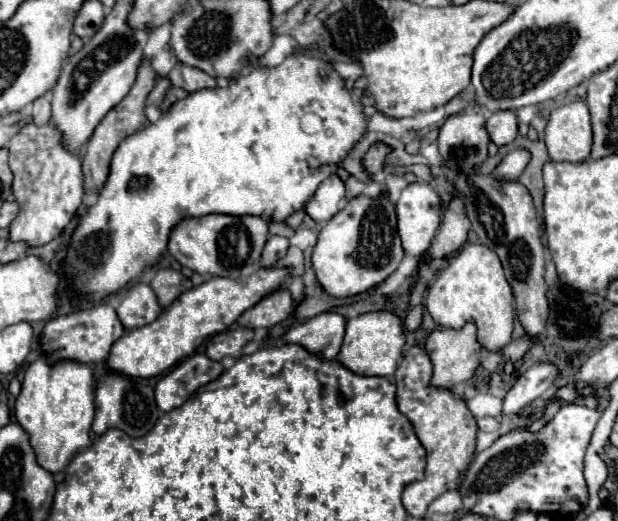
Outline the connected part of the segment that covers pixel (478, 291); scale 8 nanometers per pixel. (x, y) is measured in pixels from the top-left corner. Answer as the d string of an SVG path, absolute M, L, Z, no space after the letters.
M466 243L456 257L438 273L426 295L426 309L436 321L436 325L446 329L462 329L468 321L478 327L478 343L482 349L498 353L510 339L514 329L514 297L512 289L504 277L502 263L498 255L486 245Z

